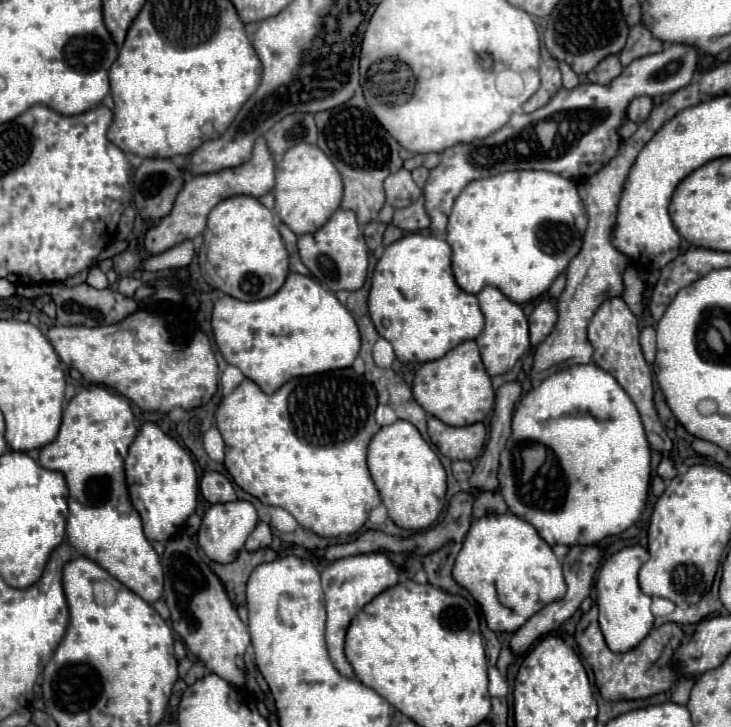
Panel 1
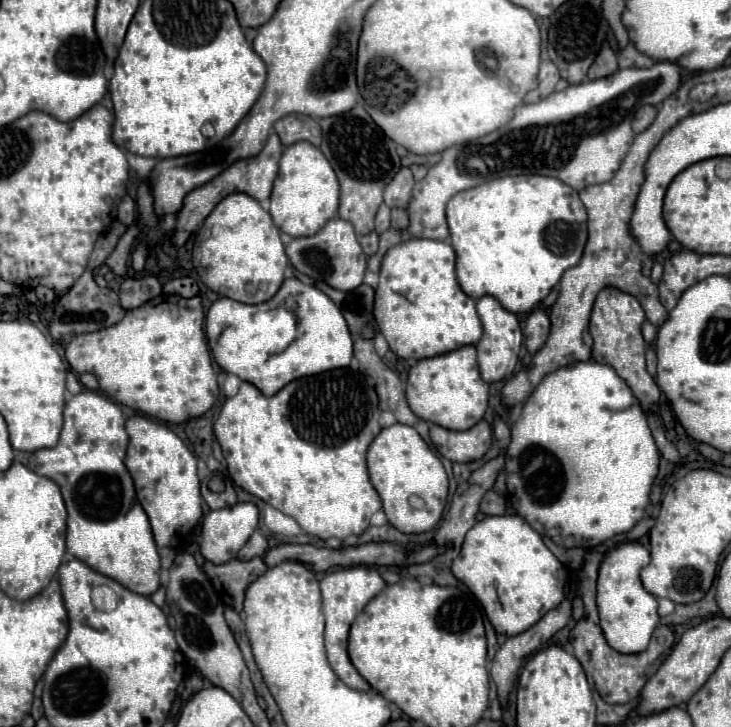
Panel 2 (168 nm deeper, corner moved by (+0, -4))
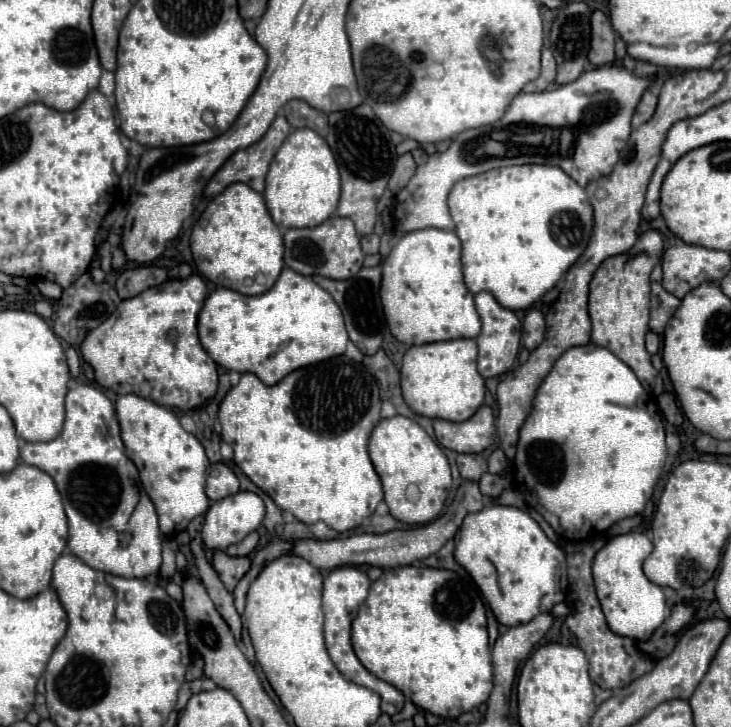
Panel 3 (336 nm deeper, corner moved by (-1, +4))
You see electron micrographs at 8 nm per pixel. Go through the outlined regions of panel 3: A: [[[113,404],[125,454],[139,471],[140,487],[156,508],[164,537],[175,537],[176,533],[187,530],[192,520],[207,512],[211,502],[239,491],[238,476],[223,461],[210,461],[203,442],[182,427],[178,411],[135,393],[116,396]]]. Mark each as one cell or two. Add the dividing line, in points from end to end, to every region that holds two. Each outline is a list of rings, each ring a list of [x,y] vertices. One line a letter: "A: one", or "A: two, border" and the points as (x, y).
A: two, border (210, 461), (205, 470), (206, 481), (204, 491), (211, 501)

